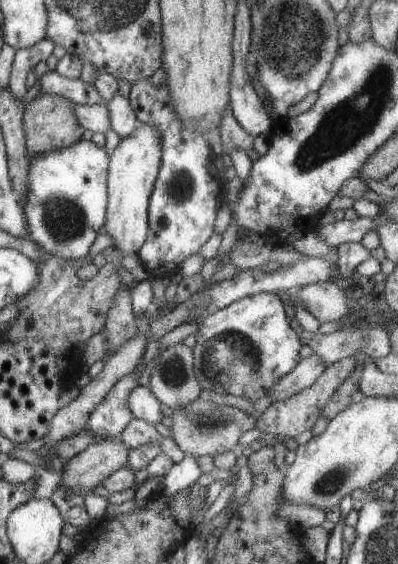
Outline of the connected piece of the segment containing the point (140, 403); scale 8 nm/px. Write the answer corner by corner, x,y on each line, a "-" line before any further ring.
136,385
133,390
130,390
125,404
134,419
150,422
152,425
157,422
166,423
166,407
156,400
146,386

